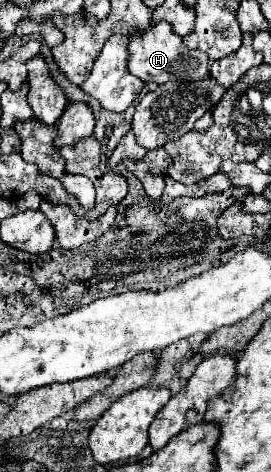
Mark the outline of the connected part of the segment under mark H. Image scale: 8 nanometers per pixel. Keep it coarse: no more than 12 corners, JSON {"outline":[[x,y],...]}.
{"outline":[[171,24],[129,34],[129,72],[143,82],[201,80],[207,58]]}

